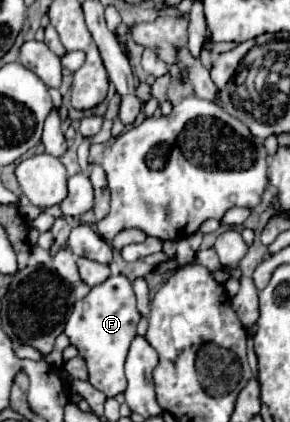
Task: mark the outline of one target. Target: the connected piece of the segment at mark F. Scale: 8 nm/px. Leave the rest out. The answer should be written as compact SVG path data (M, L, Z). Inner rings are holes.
M122 274L110 276L106 282L94 286L82 300L74 302L64 332L70 338L70 342L78 348L78 354L86 360L90 384L106 396L116 396L126 388L124 360L128 354L128 346L136 336L138 320L140 312L136 310L132 282Z

